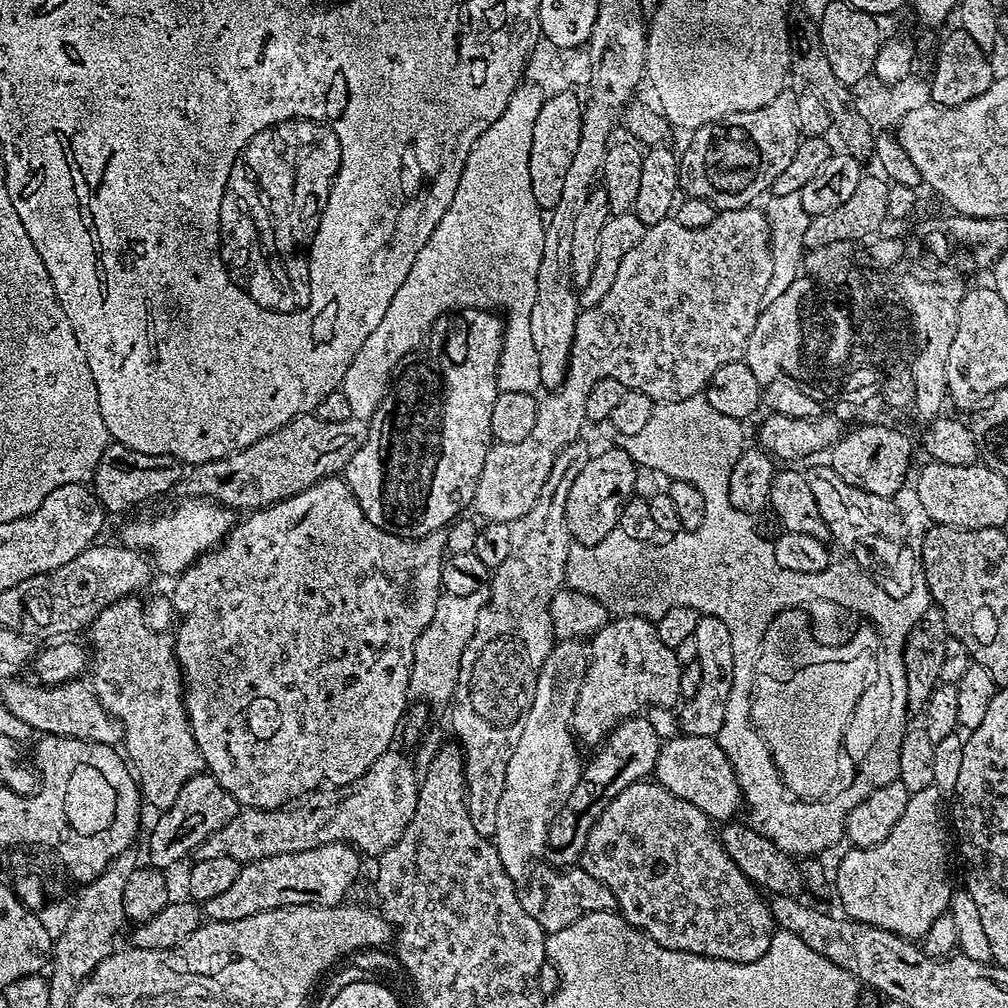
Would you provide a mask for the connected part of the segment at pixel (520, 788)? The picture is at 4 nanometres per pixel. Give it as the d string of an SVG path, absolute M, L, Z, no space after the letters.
M579 639L553 643L536 679L534 702L530 702L530 710L526 714L522 730L508 753L508 761L504 763L504 789L498 798L492 836L498 850L498 858L502 858L502 866L514 882L520 882L520 879L523 881L529 875L528 867L543 852L545 855L548 848L548 830L557 819L556 811L563 804L565 807L569 803L572 790L580 781L582 760L576 757L578 741L571 729L572 711L576 705L578 690L584 681L586 667L586 648L580 644L583 643Z

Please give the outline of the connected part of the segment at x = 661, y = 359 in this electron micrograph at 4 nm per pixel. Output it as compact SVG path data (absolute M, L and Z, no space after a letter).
M749 206L739 208L738 210L730 210L729 212L717 211L714 220L708 226L702 226L701 228L678 226L675 218L647 225L639 242L626 254L626 258L620 260L618 272L614 274L610 290L606 290L606 294L597 304L585 307L577 315L576 325L574 326L572 353L568 359L568 373L564 376L564 383L559 388L551 389L547 393L548 397L545 400L541 399L537 403L534 426L530 429L530 434L526 434L526 438L522 438L522 442L514 442L513 444L493 443L489 447L482 470L476 473L474 487L470 492L470 504L472 500L477 514L483 519L482 521L511 525L512 521L522 518L532 509L538 494L542 490L542 486L546 482L546 478L553 472L552 463L557 456L565 451L564 447L567 444L572 444L579 438L580 431L586 427L584 418L586 414L586 394L590 394L594 382L598 382L602 378L614 378L618 382L622 382L622 386L626 390L641 392L649 396L654 402L669 404L670 402L685 400L691 396L701 395L704 389L707 388L710 378L714 378L714 370L719 370L722 366L726 366L726 362L743 360L746 342L750 342L750 334L754 330L754 322L758 322L758 314L760 313L759 302L762 299L762 294L765 293L766 286L769 285L773 267L774 262L771 261L771 234L768 228L768 220L765 213L759 207Z

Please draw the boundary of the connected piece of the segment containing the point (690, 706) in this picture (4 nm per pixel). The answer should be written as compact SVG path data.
M701 615L696 622L693 638L698 646L698 663L701 664L702 678L698 692L678 708L678 728L686 736L715 737L722 726L722 713L726 710L726 698L730 694L734 674L734 650L730 646L730 630L726 624L713 616Z

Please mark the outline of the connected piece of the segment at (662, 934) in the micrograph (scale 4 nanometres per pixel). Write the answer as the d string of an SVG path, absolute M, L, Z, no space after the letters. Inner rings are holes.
M641 782L626 786L626 790L622 790L622 794L615 796L609 804L603 805L599 812L600 817L593 822L589 832L587 829L584 836L584 848L580 851L578 867L586 874L590 874L590 878L598 878L598 882L602 882L608 887L610 894L616 899L619 915L624 917L627 924L634 926L640 932L644 932L650 938L654 938L654 942L658 942L658 946L679 952L689 952L698 958L709 956L715 960L748 963L754 962L766 950L774 933L769 903L763 900L765 897L761 895L756 885L748 881L746 874L742 874L742 870L738 870L738 866L734 866L734 862L720 845L719 837L714 831L713 821L708 819L705 812L698 810L698 806L690 806L690 802L682 802L682 798L670 794L670 790L666 790L661 784Z

